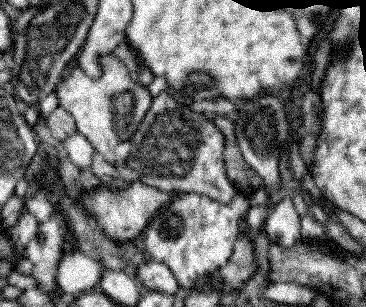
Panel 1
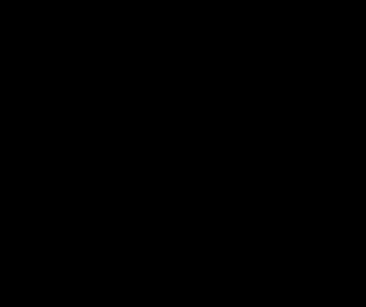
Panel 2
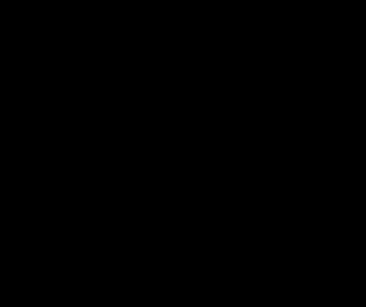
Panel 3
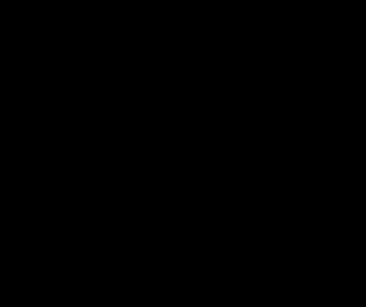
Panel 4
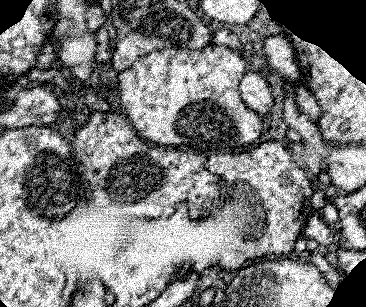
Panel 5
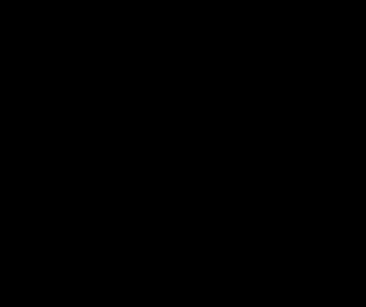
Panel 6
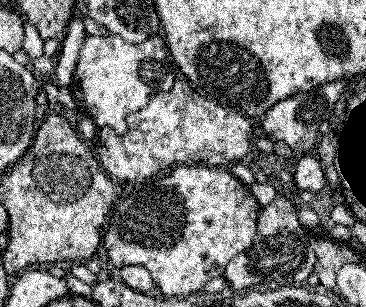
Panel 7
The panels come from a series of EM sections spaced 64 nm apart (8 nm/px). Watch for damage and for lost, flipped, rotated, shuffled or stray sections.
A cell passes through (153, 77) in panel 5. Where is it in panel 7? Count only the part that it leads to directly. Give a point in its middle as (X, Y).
(184, 229)

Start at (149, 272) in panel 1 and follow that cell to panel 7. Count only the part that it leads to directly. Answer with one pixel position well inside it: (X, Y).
(138, 278)

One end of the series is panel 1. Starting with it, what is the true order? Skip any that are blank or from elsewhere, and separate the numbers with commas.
1, 5, 7

